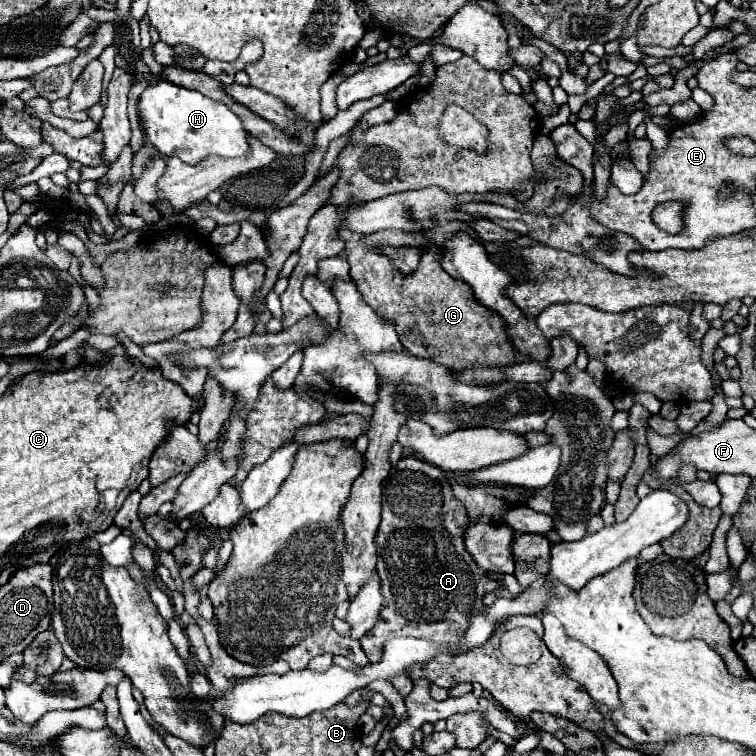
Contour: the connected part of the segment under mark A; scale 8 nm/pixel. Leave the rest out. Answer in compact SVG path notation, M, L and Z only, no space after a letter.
M416 457L400 459L382 485L382 523L376 535L378 575L382 585L384 609L378 623L360 639L360 645L370 661L380 661L384 643L392 637L422 637L440 645L456 645L462 637L472 613L484 609L484 595L504 587L500 581L490 579L488 571L480 569L464 545L464 529L470 519L464 505L454 497L450 487L450 475L436 465L430 465Z

